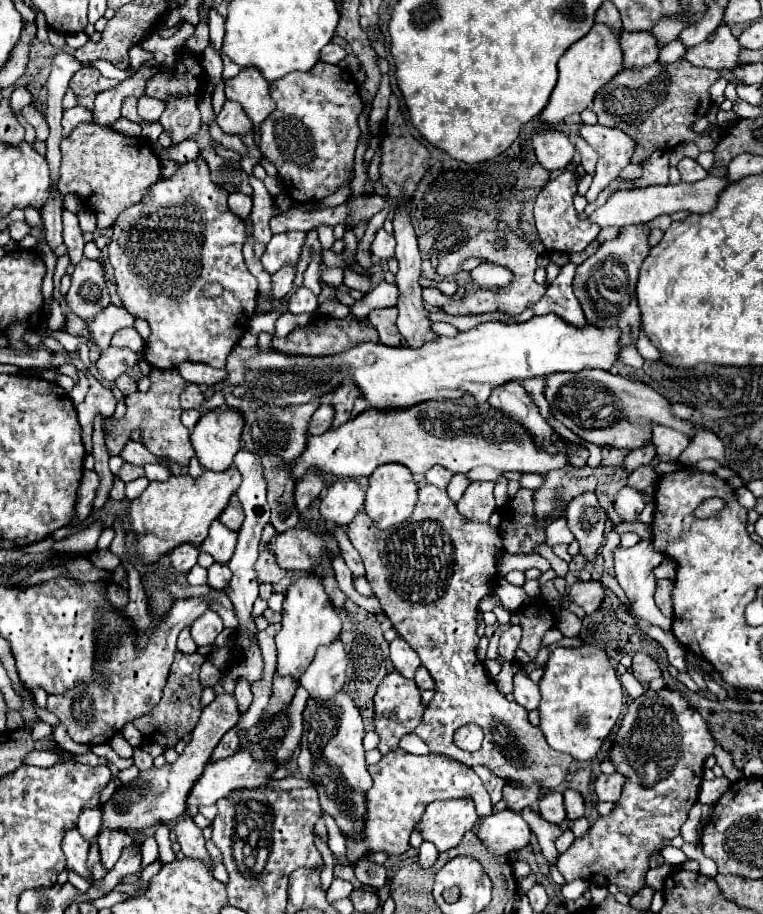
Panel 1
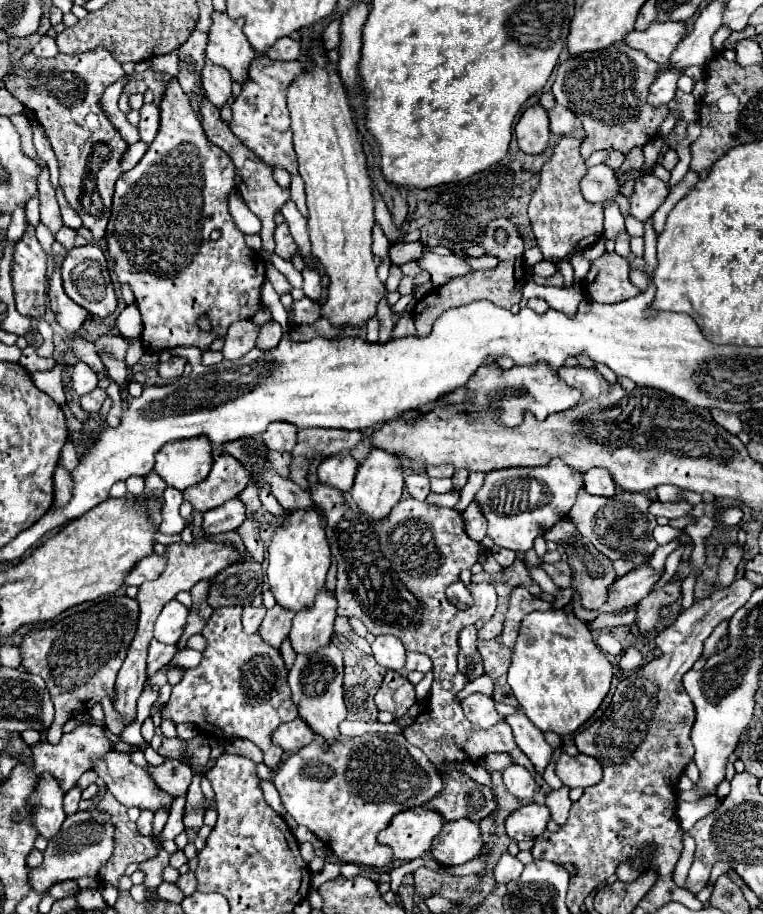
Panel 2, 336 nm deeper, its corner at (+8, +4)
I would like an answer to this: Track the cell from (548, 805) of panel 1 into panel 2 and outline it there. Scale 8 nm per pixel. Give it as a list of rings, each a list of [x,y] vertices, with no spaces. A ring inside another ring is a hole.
[[[511,764],[503,772],[503,782],[505,782],[507,790],[513,796],[517,796],[521,800],[527,800],[527,802],[533,802],[533,796],[539,790],[533,774],[529,770],[525,770],[523,766],[519,766],[519,764]]]

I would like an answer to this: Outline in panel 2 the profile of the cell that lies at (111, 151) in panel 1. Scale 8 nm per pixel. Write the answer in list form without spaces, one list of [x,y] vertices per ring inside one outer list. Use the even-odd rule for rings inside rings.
[[[99,46],[83,54],[59,54],[47,60],[25,54],[13,64],[13,68],[15,72],[7,76],[5,88],[25,108],[35,112],[37,122],[45,128],[45,134],[59,160],[59,186],[63,188],[67,202],[81,216],[83,226],[93,232],[93,238],[103,238],[111,214],[113,188],[117,178],[123,174],[121,158],[127,150],[127,142],[99,108],[99,98],[107,86],[125,76],[121,64],[107,52],[107,48]],[[95,188],[99,192],[103,210],[95,210]]]

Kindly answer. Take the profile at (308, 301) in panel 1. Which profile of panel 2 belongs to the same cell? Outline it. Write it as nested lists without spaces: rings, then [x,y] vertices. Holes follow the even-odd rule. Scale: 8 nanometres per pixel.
[[[269,320],[269,322],[265,322],[265,324],[261,326],[261,330],[259,330],[257,348],[263,348],[263,350],[273,348],[275,344],[279,344],[281,336],[283,336],[283,328],[281,328],[281,324],[275,322],[275,320]]]

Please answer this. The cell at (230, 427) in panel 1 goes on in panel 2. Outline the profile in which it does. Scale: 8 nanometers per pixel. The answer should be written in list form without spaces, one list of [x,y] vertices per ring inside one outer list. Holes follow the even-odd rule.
[[[207,436],[195,440],[173,440],[159,450],[155,456],[155,472],[173,488],[185,490],[199,484],[213,466],[211,442]]]

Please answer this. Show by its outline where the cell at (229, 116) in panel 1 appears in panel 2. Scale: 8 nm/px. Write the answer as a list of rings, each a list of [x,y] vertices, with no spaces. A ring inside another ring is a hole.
[[[207,60],[201,72],[201,84],[205,90],[205,98],[211,104],[215,104],[215,108],[223,108],[231,96],[231,84],[233,84],[231,76],[227,76],[227,70]]]

